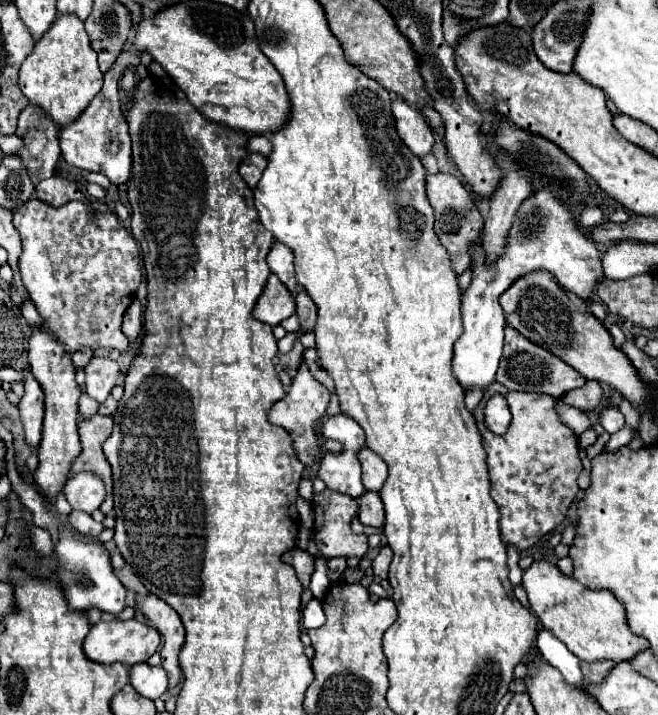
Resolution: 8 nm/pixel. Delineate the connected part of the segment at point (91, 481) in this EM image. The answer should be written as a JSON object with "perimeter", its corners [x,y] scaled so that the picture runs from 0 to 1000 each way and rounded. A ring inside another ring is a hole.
{"perimeter":[[[135,660],[108,666],[102,671],[96,688],[111,713],[126,713],[132,719],[147,713],[160,697],[157,674],[144,663],[135,663]]]}

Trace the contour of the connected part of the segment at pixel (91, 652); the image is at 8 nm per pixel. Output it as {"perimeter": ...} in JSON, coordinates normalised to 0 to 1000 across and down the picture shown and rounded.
{"perimeter":[[[169,867],[169,870],[147,870],[144,876],[138,876],[129,898],[126,898],[126,912],[135,923],[150,926],[150,929],[172,929],[172,926],[184,926],[190,931],[205,931],[211,926],[223,926],[226,917],[233,917],[242,909],[245,901],[245,890],[236,878],[202,867]]]}

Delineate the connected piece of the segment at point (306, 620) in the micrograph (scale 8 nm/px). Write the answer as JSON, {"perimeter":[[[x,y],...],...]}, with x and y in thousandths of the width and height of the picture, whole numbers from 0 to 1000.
{"perimeter":[[[473,839],[464,853],[460,853],[460,876],[467,881],[473,878],[485,878],[491,876],[494,870],[494,859],[491,859],[491,850],[488,850],[488,842],[485,839]]]}

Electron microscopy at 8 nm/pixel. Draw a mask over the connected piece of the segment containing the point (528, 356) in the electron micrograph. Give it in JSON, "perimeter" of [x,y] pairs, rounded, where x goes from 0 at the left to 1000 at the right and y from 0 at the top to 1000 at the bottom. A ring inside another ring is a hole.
{"perimeter":[[[767,456],[767,490],[764,490],[764,501],[758,506],[755,534],[764,537],[771,545],[825,548],[825,551],[837,551],[843,557],[853,557],[859,548],[865,548],[871,543],[883,543],[892,531],[886,526],[880,526],[880,520],[874,520],[865,509],[859,509],[843,495],[804,478],[783,459]]]}

